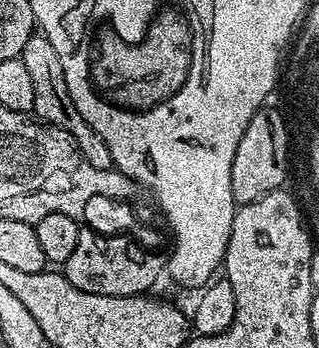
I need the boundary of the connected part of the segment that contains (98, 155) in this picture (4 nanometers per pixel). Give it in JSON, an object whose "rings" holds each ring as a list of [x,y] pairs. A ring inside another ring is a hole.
{"rings":[[[41,34],[30,36],[20,59],[24,62],[28,75],[32,77],[32,91],[36,97],[33,115],[45,125],[51,124],[72,134],[72,138],[78,143],[78,149],[82,151],[84,158],[88,158],[88,162],[92,162],[92,166],[96,166],[96,170],[114,168],[114,159],[108,146],[102,141],[100,134],[96,134],[96,130],[92,130],[92,126],[88,126],[88,122],[80,118],[80,110],[76,110],[72,94],[68,94],[68,82],[64,82],[64,66],[60,66],[60,54],[56,54],[52,42],[48,42],[48,38]]]}

